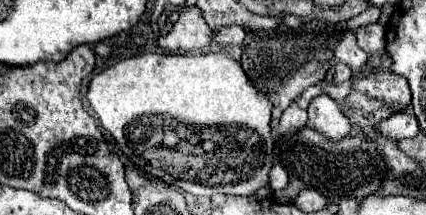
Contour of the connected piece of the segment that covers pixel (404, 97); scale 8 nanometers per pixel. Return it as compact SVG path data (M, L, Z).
M364 66L354 80L354 90L360 90L364 94L370 94L378 100L384 100L392 104L394 108L406 108L410 106L410 88L406 78L394 74L394 72L372 72L364 74L368 66Z

